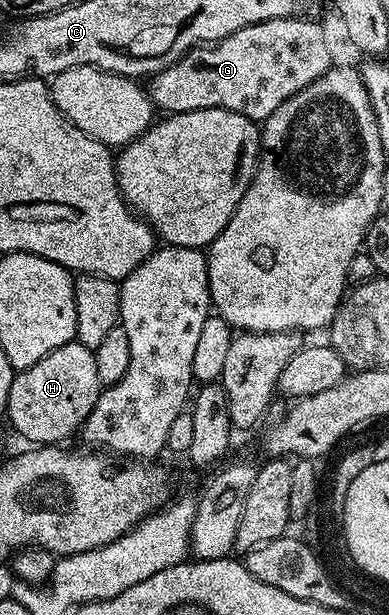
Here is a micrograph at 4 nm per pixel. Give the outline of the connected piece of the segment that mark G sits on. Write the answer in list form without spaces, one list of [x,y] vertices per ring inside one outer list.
[[[310,18],[244,26],[244,30],[228,34],[228,38],[190,49],[175,64],[149,77],[150,101],[166,114],[223,108],[247,120],[265,122],[284,101],[319,80],[332,67],[325,30],[306,19]]]

